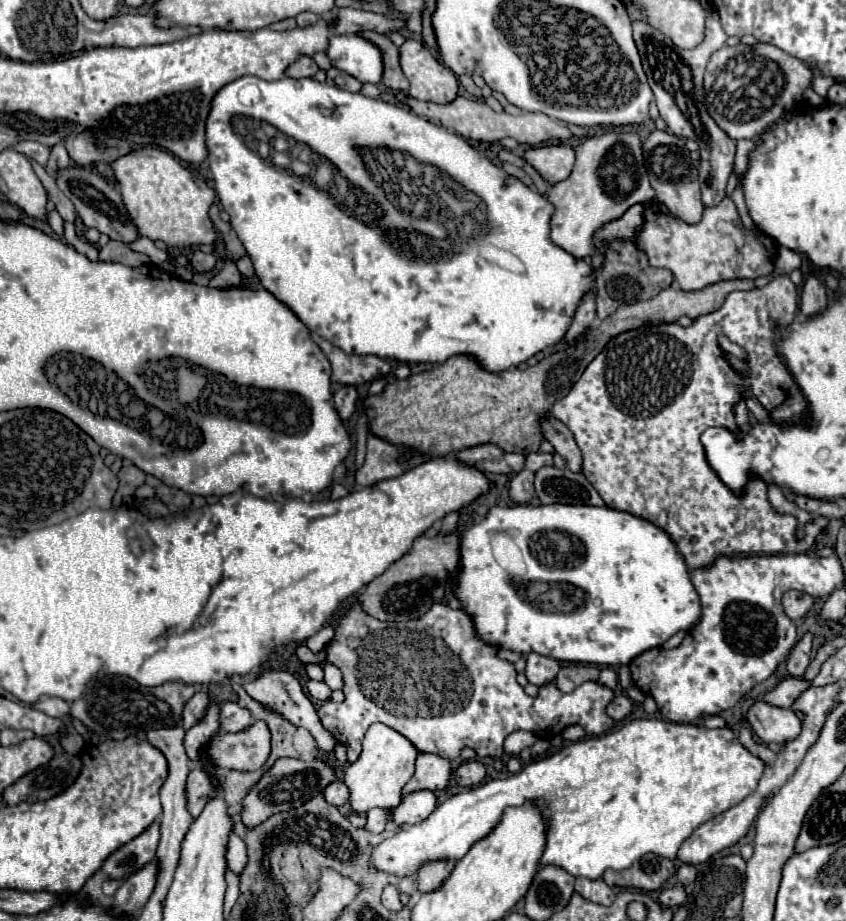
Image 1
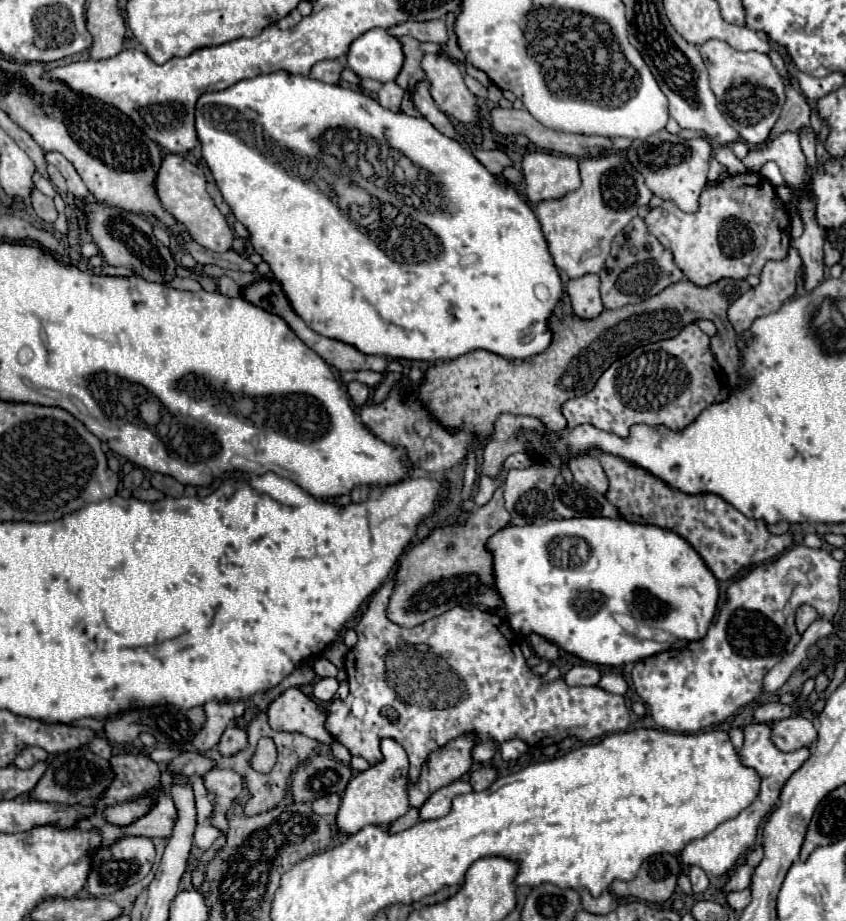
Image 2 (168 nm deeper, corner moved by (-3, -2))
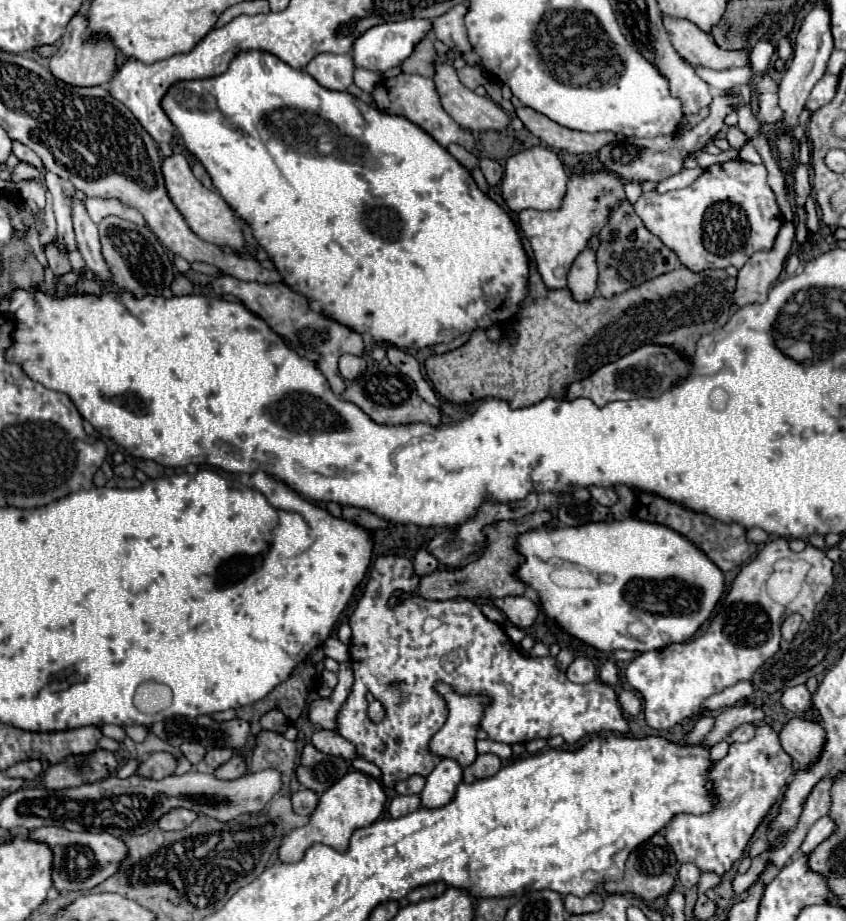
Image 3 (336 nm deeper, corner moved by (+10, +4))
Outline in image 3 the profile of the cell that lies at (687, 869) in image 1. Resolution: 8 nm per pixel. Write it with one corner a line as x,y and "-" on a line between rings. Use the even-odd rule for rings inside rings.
682,863
680,871
678,871
678,879
686,889
690,889
690,887
694,887
698,883
700,869
694,863

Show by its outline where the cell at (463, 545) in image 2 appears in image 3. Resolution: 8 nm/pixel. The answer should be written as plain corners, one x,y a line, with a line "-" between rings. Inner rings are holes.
540,511
540,513
530,513
518,521
506,521
506,523
494,523
486,527
486,537
490,539
490,547
486,547
484,555
480,555
478,561
466,565
464,569
458,571
436,571
432,575
426,575
420,579
420,595
426,599
454,599
454,597
506,597
506,595
524,595
526,583
522,583
516,573
518,567
524,563
524,557
516,551
516,541
522,533
544,527
552,521
550,511

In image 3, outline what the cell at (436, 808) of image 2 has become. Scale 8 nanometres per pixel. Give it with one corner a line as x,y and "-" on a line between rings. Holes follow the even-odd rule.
442,759
426,777
426,787
420,793
424,807
444,807
452,801
458,783
462,783
462,767
456,759

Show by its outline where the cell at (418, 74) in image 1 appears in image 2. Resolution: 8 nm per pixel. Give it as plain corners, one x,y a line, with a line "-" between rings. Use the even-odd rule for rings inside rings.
427,53
421,59
421,69
425,71
431,97
443,113
463,123
479,123
481,113
477,107
477,99
475,95
471,95
471,91
463,83
459,67
449,57
445,57
443,53

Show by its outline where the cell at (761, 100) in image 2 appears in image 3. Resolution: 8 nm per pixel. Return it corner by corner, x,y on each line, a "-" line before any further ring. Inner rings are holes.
662,15
674,49
692,65
704,65
710,69
732,69
748,61
748,47
742,51
722,51
710,43
710,35
704,33
688,19
676,19

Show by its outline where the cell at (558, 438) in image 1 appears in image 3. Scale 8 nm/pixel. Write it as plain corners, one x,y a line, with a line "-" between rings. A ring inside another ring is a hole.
590,487
590,493
592,497
604,505
604,507
612,507
616,501
618,501
618,495
614,489
600,489
600,487

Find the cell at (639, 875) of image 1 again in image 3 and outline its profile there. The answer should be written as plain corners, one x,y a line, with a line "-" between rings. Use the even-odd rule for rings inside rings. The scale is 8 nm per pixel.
656,833
654,837
650,837
648,841
644,841
642,845
638,845
638,847
630,853
630,857
628,857
628,861
626,861
626,875
624,875
624,879
622,879
620,883
608,881
608,883
604,883
604,889
606,889
608,893
632,893
632,895
638,895
638,897
642,897
642,899
652,901
652,899
658,899
658,897
666,895
668,891
672,891
672,887
674,887
674,883
676,883
678,867
680,867
680,865
678,865
678,861
676,861
676,857
674,857
670,845
666,843
664,835
662,835
662,833

